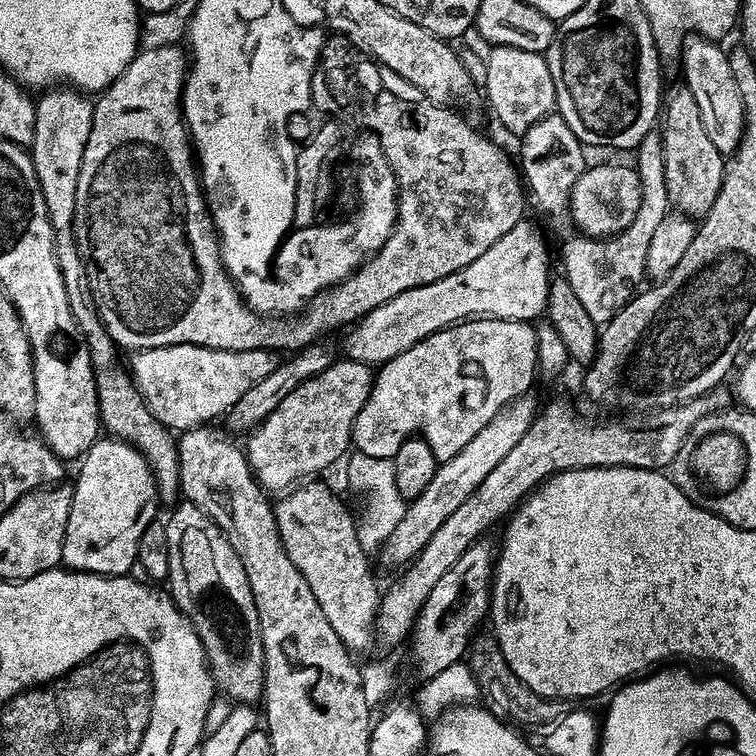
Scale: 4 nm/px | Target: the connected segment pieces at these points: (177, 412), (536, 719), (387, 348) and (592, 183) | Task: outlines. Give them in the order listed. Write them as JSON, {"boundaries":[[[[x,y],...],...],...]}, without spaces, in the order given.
{"boundaries":[[[[175,344],[161,348],[142,348],[131,353],[132,368],[130,375],[133,384],[140,392],[145,406],[155,415],[156,419],[169,430],[187,430],[199,428],[212,422],[215,416],[223,417],[231,408],[266,374],[270,374],[274,367],[273,361],[268,361],[267,351],[255,348],[254,350],[218,350],[197,344]]],[[[491,635],[475,637],[470,644],[468,651],[468,665],[477,682],[479,695],[483,703],[506,704],[507,717],[513,723],[524,726],[551,727],[559,723],[560,719],[573,713],[575,701],[546,699],[542,695],[536,695],[525,683],[517,677],[505,656],[501,652],[500,645]]],[[[521,222],[514,230],[506,230],[506,234],[502,234],[486,254],[474,258],[470,266],[462,266],[462,270],[438,278],[438,282],[402,290],[402,294],[390,298],[390,302],[382,302],[382,306],[360,317],[344,344],[347,359],[369,366],[385,364],[390,358],[398,358],[402,350],[410,350],[410,346],[422,342],[422,338],[430,338],[430,334],[462,320],[535,321],[545,315],[548,307],[549,279],[544,240],[527,222]]],[[[596,164],[585,167],[572,187],[570,217],[583,235],[612,238],[631,229],[640,198],[639,175],[635,167],[624,164]]]]}

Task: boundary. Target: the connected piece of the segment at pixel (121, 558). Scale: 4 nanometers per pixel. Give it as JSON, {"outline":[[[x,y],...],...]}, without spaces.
{"outline":[[[115,438],[104,439],[97,439],[96,443],[91,444],[79,461],[81,464],[80,473],[76,476],[76,489],[70,492],[62,564],[73,572],[92,572],[96,576],[126,576],[131,566],[137,562],[142,530],[146,530],[146,526],[150,526],[150,522],[158,516],[156,480],[146,458],[133,444]]]}

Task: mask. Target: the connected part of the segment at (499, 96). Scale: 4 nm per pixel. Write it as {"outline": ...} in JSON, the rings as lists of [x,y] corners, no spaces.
{"outline":[[[492,46],[487,49],[488,61],[484,64],[484,92],[488,95],[488,104],[496,115],[496,120],[508,132],[513,132],[516,138],[523,136],[526,130],[530,130],[532,124],[536,124],[542,118],[553,115],[556,108],[556,91],[554,90],[554,78],[550,74],[547,55],[531,52],[530,50],[518,50],[514,46]]]}

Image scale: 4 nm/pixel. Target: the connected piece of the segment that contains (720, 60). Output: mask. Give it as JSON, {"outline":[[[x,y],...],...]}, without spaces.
{"outline":[[[687,35],[680,47],[679,67],[684,68],[683,87],[694,94],[694,102],[698,102],[698,110],[702,114],[702,126],[706,126],[706,134],[714,146],[725,154],[735,152],[744,136],[744,103],[738,90],[738,82],[734,82],[734,70],[730,70],[729,53],[720,49],[715,40],[708,40],[700,35]]]}

